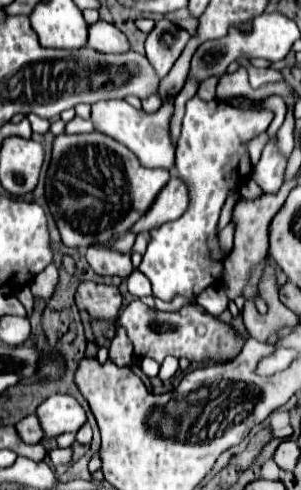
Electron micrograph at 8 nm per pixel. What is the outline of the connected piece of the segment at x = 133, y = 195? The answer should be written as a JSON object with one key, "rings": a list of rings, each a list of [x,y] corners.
{"rings":[[[59,134],[45,176],[45,198],[65,246],[105,246],[113,234],[125,234],[145,214],[167,180],[169,170],[141,166],[129,148],[105,134]]]}

